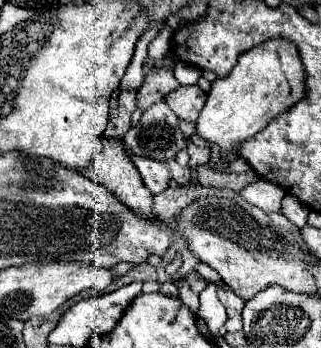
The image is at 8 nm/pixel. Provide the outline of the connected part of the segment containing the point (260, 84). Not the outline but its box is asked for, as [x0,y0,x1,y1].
[197,38,305,168]

